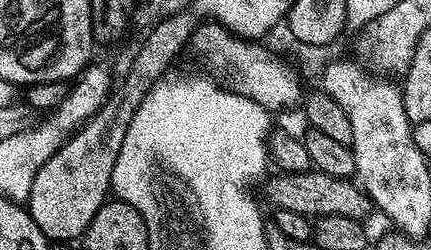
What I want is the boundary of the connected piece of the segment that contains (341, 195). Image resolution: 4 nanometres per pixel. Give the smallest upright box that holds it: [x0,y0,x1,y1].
[264,168,371,220]

